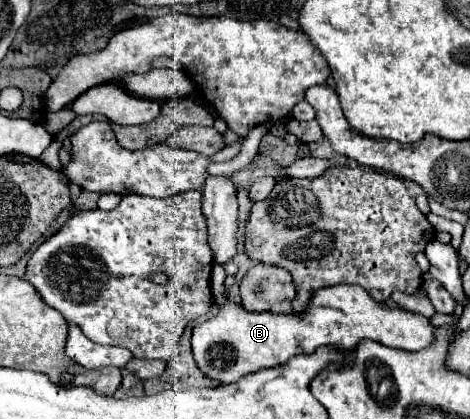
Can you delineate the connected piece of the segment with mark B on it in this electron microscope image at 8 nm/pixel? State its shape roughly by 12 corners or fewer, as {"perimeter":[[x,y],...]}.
{"perimeter":[[359,285],[311,293],[301,313],[229,301],[193,329],[199,369],[221,383],[361,339],[421,351],[429,317]]}

